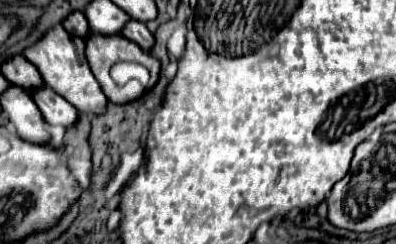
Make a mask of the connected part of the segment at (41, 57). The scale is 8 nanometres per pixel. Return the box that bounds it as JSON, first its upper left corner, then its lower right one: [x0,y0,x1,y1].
[24,23,108,113]

